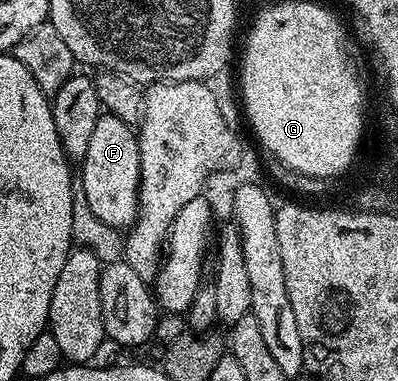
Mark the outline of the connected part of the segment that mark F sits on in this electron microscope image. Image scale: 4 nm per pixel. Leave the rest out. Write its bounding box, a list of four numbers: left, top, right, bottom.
[80,112,140,231]

